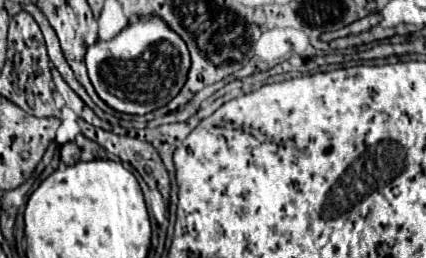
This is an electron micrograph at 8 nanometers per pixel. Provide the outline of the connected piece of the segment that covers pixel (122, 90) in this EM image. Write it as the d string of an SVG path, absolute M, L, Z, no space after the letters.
M159 17L137 21L111 41L97 41L87 49L85 63L97 95L115 111L129 115L145 115L167 105L181 91L191 65L187 45Z

